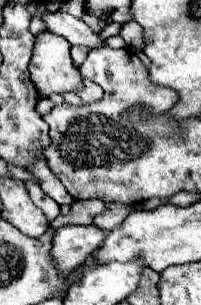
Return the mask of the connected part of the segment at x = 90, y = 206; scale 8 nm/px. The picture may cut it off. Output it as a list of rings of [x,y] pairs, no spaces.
[[[87,199],[87,201],[73,201],[71,211],[67,215],[59,215],[51,225],[55,229],[63,227],[63,225],[71,225],[71,223],[79,223],[79,225],[89,225],[93,223],[93,217],[97,213],[101,213],[105,209],[105,203],[101,199]]]

